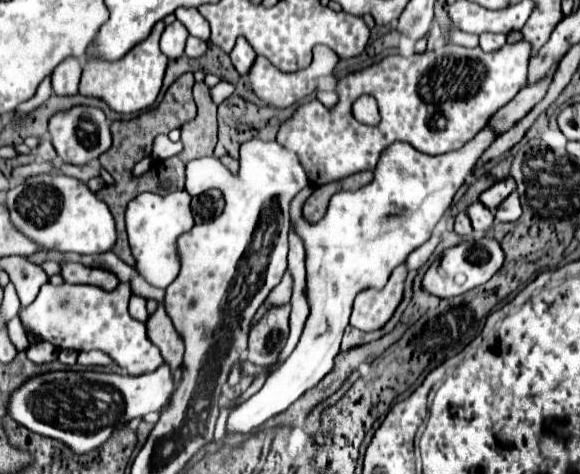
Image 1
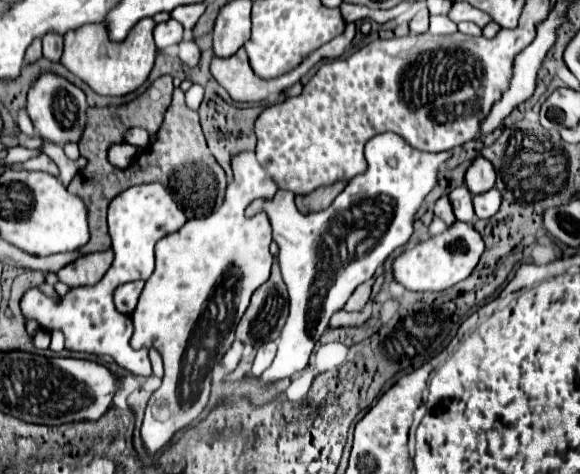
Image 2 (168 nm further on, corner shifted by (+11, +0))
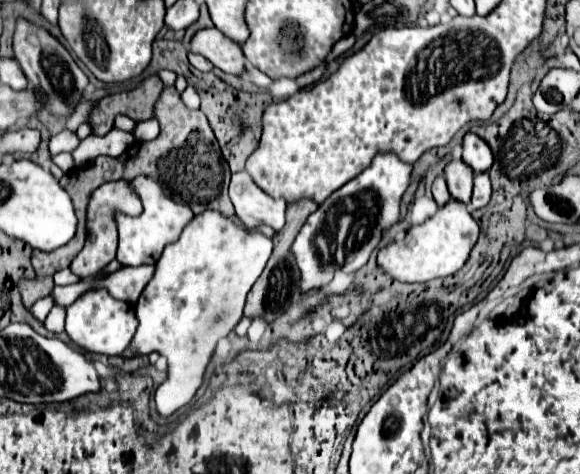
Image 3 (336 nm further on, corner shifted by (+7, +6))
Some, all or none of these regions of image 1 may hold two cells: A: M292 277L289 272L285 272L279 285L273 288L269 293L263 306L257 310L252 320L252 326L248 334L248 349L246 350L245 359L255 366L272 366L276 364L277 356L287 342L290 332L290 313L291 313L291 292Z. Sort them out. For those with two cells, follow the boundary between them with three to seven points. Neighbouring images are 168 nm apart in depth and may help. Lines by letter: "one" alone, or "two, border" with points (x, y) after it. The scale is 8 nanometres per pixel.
A: two, border (289, 303), (284, 302), (272, 305), (252, 324)

